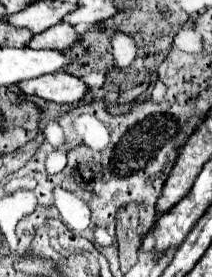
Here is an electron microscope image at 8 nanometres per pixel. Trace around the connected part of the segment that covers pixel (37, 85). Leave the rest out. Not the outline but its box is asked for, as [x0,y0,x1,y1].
[18,73,88,103]

